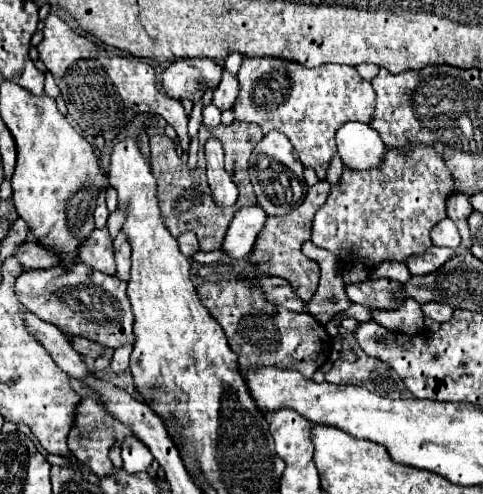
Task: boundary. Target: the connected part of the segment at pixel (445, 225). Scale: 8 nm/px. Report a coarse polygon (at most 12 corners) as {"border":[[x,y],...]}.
{"border":[[445,218],[431,230],[435,246],[457,248],[459,232],[453,220]]}

